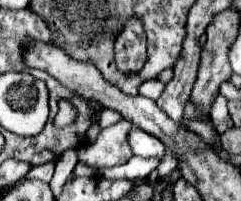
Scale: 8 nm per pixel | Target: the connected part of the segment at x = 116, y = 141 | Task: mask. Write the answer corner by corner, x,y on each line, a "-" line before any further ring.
122,118
114,126
104,128
92,146
88,144
88,146
80,146
76,150
78,152
78,162
88,164
96,170
128,162
132,158
132,150
128,146
126,136
132,130
132,126
134,124
130,120

